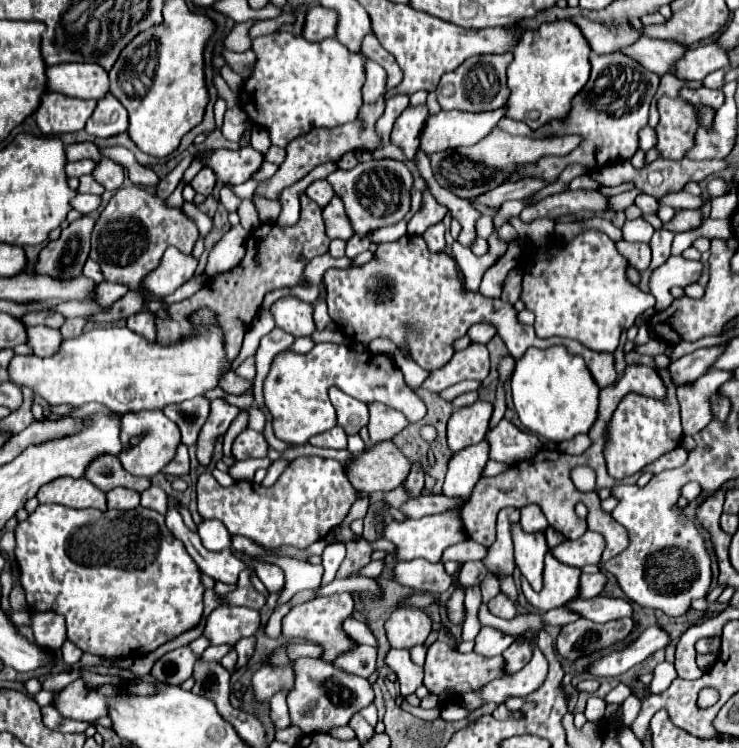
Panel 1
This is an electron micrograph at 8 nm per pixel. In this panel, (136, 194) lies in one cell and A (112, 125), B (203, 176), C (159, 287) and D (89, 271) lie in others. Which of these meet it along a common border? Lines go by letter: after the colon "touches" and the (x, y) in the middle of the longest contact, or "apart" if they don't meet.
A: apart
B: apart
C: touches (160, 261)
D: touches (99, 266)

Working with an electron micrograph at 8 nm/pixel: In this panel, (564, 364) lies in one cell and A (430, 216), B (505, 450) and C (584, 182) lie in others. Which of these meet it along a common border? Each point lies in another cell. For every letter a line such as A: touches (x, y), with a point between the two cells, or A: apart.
A: apart
B: touches (533, 432)
C: apart

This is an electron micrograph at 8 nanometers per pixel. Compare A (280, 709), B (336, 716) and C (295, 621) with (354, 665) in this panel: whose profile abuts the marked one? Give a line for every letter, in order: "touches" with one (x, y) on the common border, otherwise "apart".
A: apart
B: touches (348, 672)
C: touches (347, 652)

